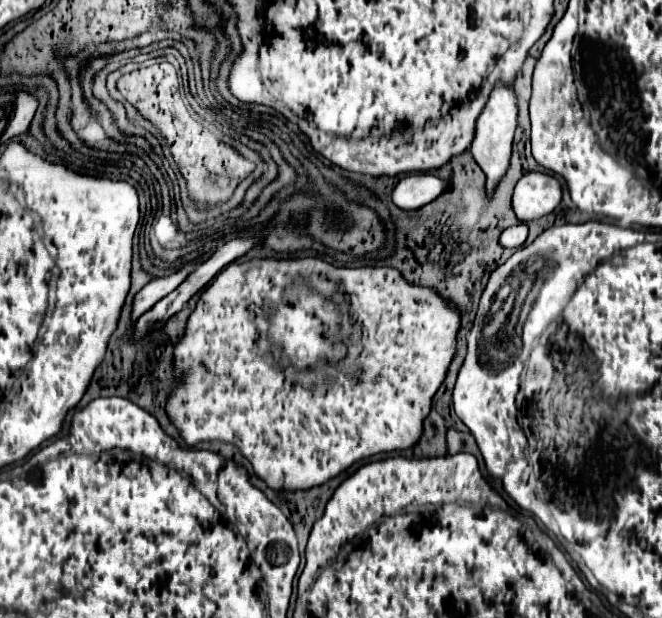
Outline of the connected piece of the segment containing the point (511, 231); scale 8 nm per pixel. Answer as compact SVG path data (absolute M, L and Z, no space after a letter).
M520 223L520 225L504 229L502 235L500 235L500 243L504 247L520 247L520 245L524 245L526 235L528 235L528 225Z

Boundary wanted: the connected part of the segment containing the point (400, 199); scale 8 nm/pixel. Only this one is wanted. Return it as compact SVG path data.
M416 173L416 175L408 175L396 183L390 193L390 199L400 209L416 211L416 209L424 207L426 203L434 201L442 191L446 191L446 187L448 187L448 183L434 175Z

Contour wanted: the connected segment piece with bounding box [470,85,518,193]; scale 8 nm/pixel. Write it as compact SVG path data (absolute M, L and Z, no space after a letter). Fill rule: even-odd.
M496 85L496 89L490 95L490 101L486 103L482 115L478 117L476 137L474 137L474 143L470 147L470 153L474 155L476 163L482 167L482 171L488 177L488 181L486 181L488 193L494 191L494 187L500 183L500 179L504 177L504 173L508 169L512 139L514 139L514 131L516 131L516 115L518 115L518 109L516 109L514 89L506 89L504 85Z

